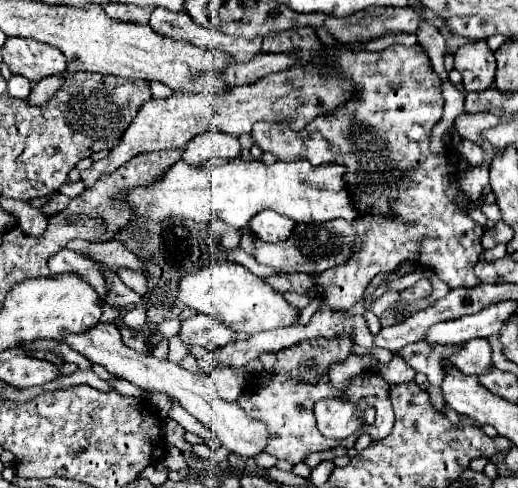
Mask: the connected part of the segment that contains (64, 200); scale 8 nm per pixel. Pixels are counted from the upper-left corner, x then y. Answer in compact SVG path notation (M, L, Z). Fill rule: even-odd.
M58 194L51 198L42 208L41 212L49 217L52 216L66 208L70 202L70 198L64 196L63 194Z

